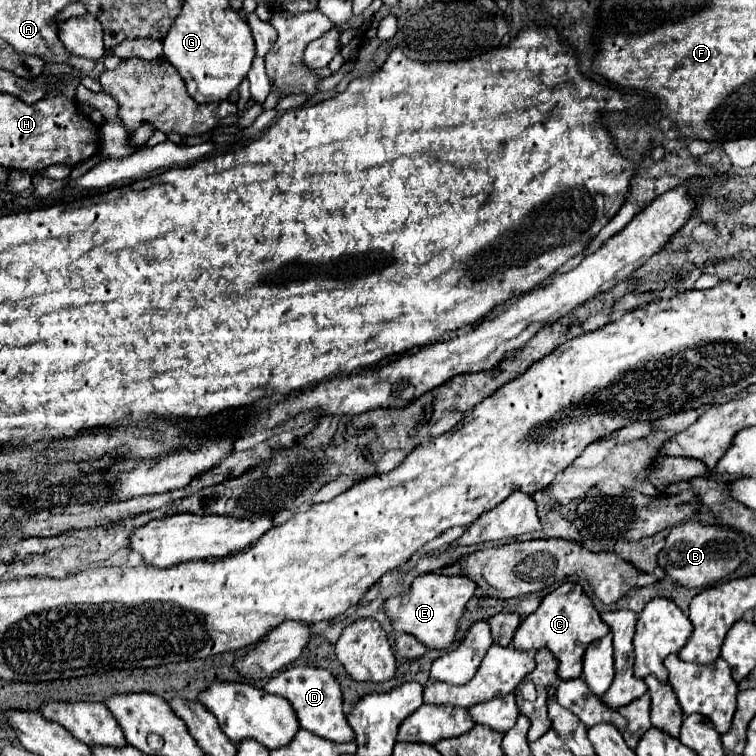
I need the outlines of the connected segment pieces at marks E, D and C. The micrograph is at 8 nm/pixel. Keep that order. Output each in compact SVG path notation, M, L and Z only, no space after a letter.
M428 572L416 576L404 594L386 598L384 610L396 634L408 632L410 636L416 636L416 640L420 640L426 648L444 650L454 640L458 618L462 616L466 602L472 598L474 588L476 584L466 576L444 576Z
M294 666L294 668L282 670L276 676L272 676L268 680L268 684L264 686L264 690L268 694L286 698L292 704L302 728L306 728L326 740L332 740L332 742L352 742L354 740L354 732L352 732L350 724L346 722L346 716L342 710L340 686L328 670L312 668L312 666Z
M566 582L560 588L552 590L548 596L544 596L540 608L520 622L512 638L512 646L516 650L548 648L558 660L558 676L562 680L572 680L582 674L582 656L586 646L594 640L604 638L608 632L610 628L602 622L592 600L582 592L582 586Z

